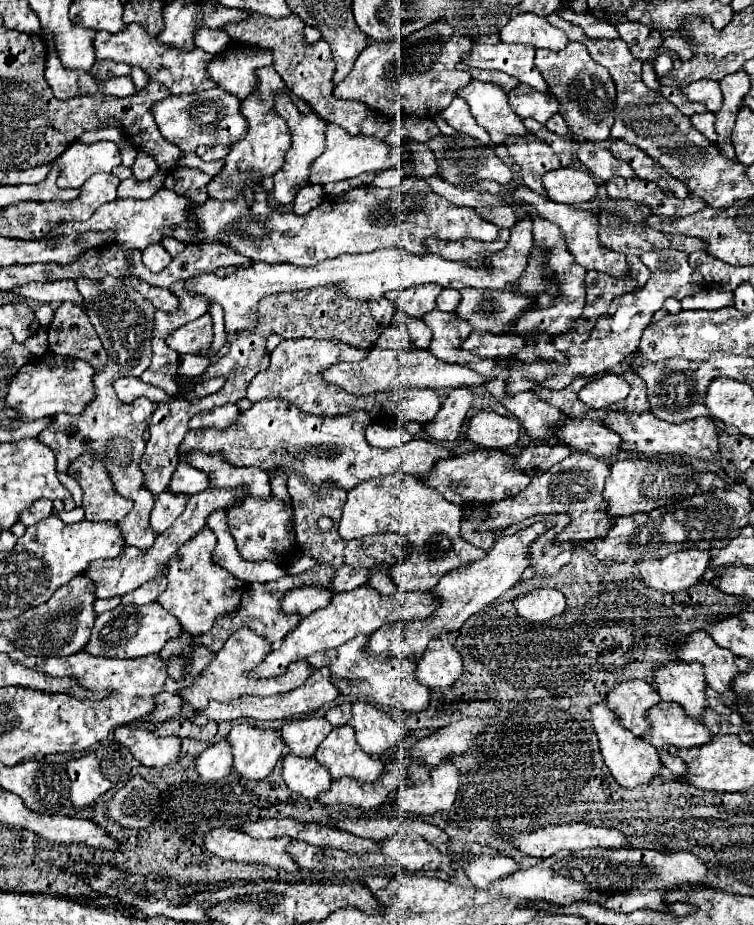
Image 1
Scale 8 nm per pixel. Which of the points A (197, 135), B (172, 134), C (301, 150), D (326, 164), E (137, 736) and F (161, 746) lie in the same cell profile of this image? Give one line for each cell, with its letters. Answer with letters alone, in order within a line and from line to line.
A B
C
D
E F

